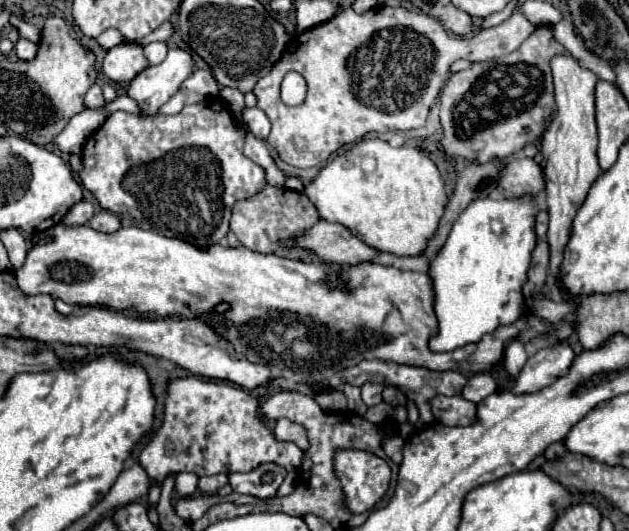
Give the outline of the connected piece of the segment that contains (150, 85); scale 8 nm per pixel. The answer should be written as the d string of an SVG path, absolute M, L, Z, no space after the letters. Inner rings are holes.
M182 48L168 50L162 64L140 72L128 86L126 94L138 102L140 116L158 114L160 106L178 90L178 86L192 74L194 60Z

